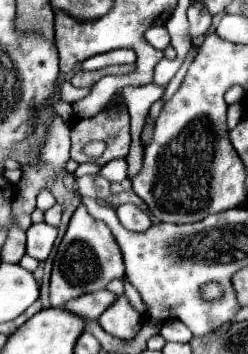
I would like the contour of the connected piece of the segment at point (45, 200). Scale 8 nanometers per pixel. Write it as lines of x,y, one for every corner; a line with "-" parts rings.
47,189
42,190
37,198
36,198
36,207
41,210
42,212
47,211
56,204
56,200
51,194
51,192

